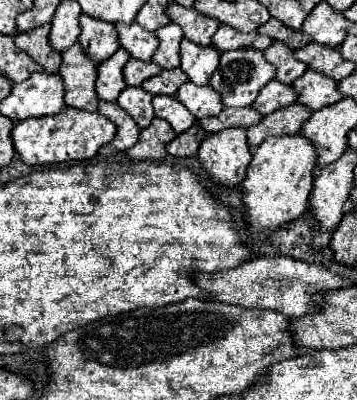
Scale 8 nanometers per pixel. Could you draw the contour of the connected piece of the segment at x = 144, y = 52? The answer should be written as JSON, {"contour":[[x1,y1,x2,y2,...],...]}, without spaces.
{"contour":[[116,23,116,33,118,33,118,41,120,47,138,61,150,61,156,47,158,47,158,39,154,33,142,29,138,23,132,25,124,25,124,23]]}

